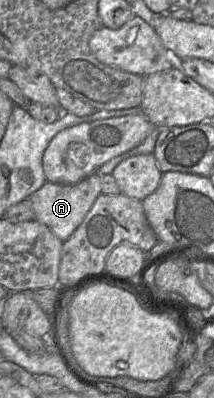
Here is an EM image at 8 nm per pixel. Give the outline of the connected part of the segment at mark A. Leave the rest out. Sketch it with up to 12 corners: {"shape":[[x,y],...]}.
{"shape":[[97,173],[76,184],[46,181],[29,196],[34,220],[62,242],[101,191]]}

